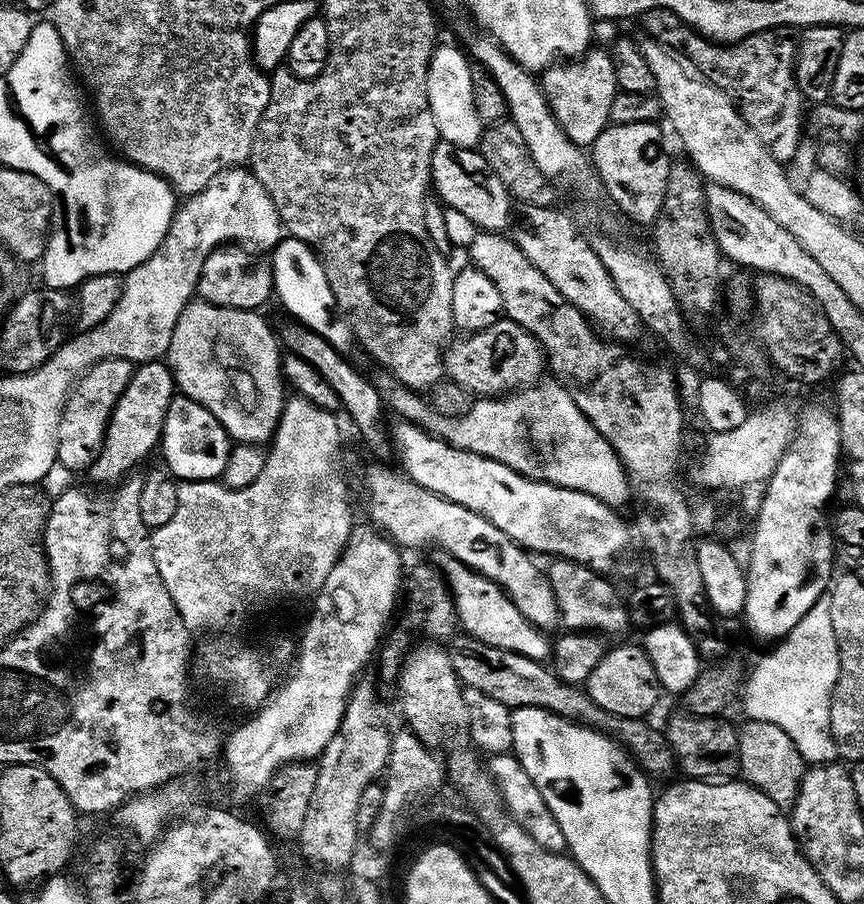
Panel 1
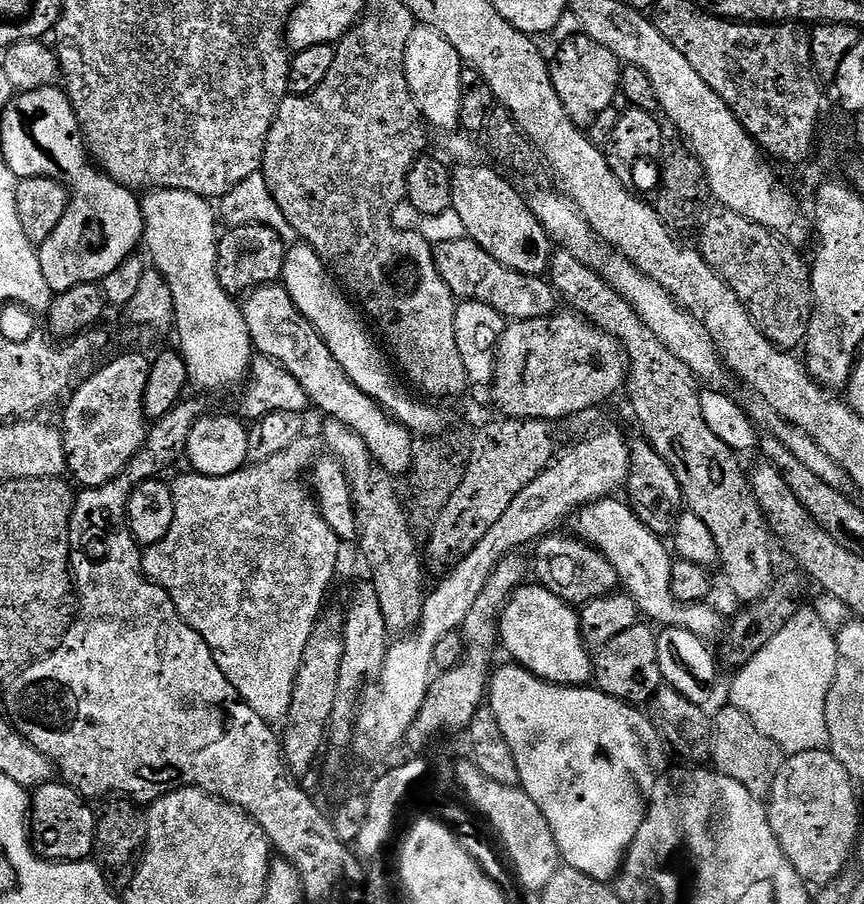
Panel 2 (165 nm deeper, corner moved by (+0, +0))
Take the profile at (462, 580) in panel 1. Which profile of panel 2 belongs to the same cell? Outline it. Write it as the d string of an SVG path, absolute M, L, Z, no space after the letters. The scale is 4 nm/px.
M539 582L521 584L510 598L500 619L499 647L505 648L519 667L549 684L578 688L594 676L594 656L582 638L579 611Z

